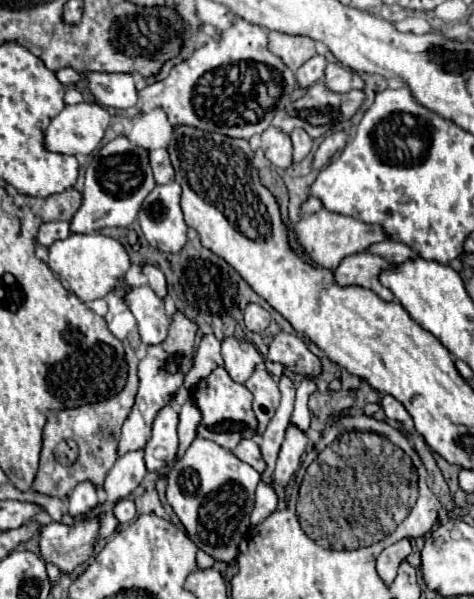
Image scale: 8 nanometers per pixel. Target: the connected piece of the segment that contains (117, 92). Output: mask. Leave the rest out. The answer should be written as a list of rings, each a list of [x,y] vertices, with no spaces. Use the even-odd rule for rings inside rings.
[[[91,73],[91,77],[85,77],[85,81],[89,93],[103,107],[129,109],[137,105],[137,89],[133,83],[133,75]]]

